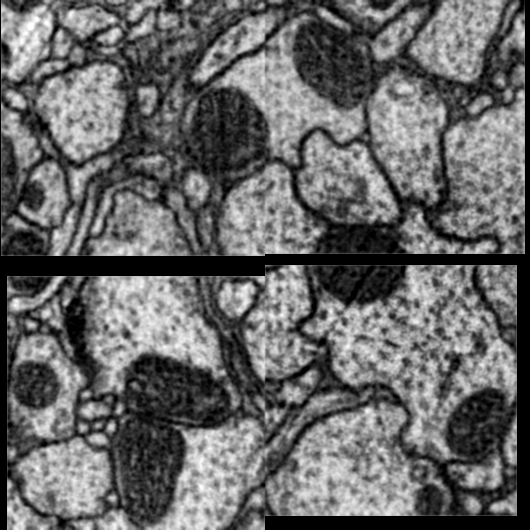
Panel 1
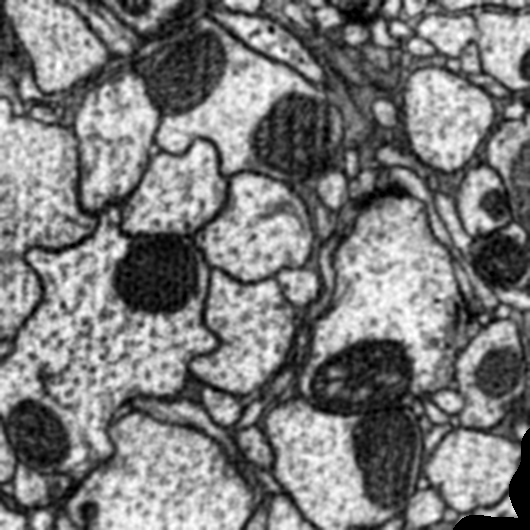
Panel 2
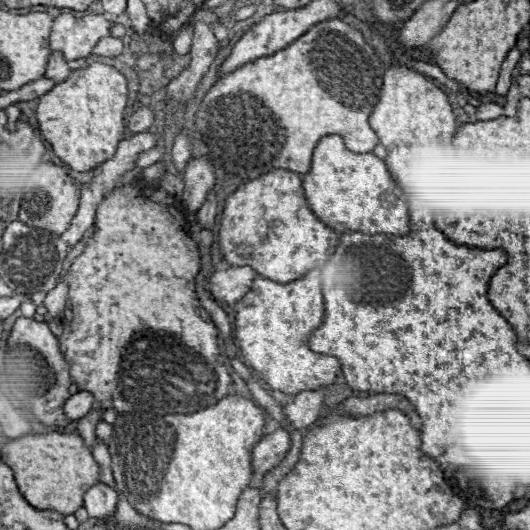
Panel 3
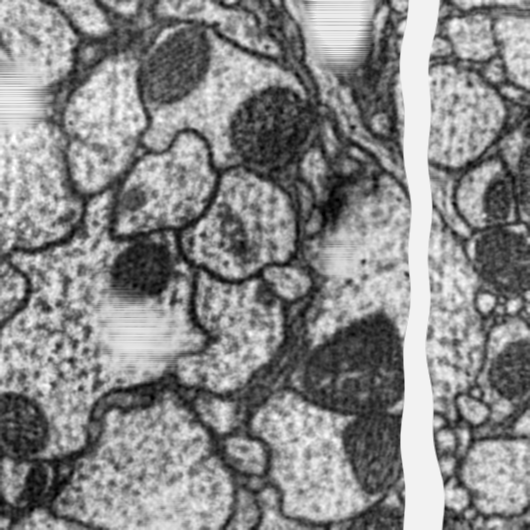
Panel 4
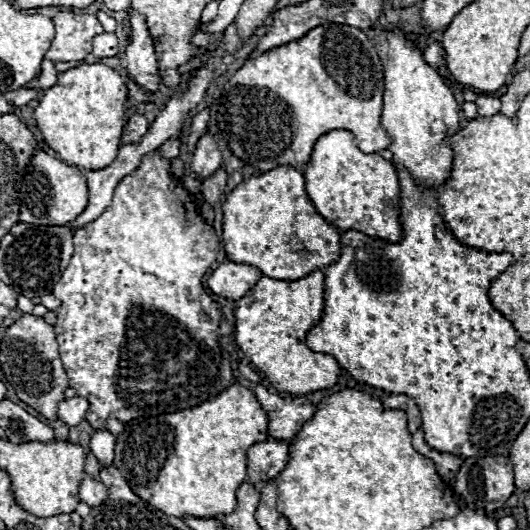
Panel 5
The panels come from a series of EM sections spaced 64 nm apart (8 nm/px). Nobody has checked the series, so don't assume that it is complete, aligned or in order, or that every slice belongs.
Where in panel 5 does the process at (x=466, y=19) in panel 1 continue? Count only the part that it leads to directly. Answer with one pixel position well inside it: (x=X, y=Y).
(x=481, y=43)

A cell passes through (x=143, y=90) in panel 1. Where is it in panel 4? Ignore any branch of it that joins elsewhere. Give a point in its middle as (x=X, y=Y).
(x=381, y=124)

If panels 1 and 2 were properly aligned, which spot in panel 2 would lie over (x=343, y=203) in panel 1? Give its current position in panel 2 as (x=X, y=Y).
(x=180, y=214)

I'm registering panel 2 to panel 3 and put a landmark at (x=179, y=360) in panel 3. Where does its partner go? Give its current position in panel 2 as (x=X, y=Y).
(x=350, y=360)

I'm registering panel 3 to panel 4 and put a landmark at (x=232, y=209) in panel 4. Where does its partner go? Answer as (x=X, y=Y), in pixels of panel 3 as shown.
(x=287, y=210)

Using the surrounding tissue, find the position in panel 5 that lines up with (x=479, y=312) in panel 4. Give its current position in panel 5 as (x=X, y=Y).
(x=61, y=311)

